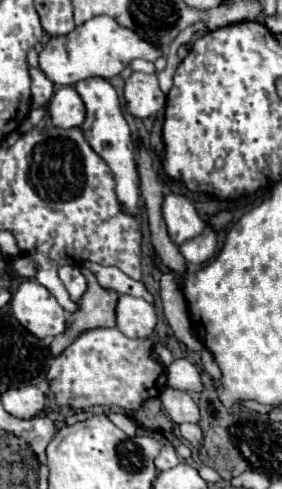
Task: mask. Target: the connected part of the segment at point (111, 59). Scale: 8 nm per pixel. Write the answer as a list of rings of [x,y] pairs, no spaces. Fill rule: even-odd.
[[[95,16],[77,26],[71,34],[49,38],[49,42],[39,52],[39,68],[53,84],[71,86],[91,76],[113,78],[121,74],[131,64],[131,60],[145,58],[149,62],[155,62],[161,54],[163,46],[155,46],[153,42],[143,40],[133,30],[119,26],[111,16]]]

